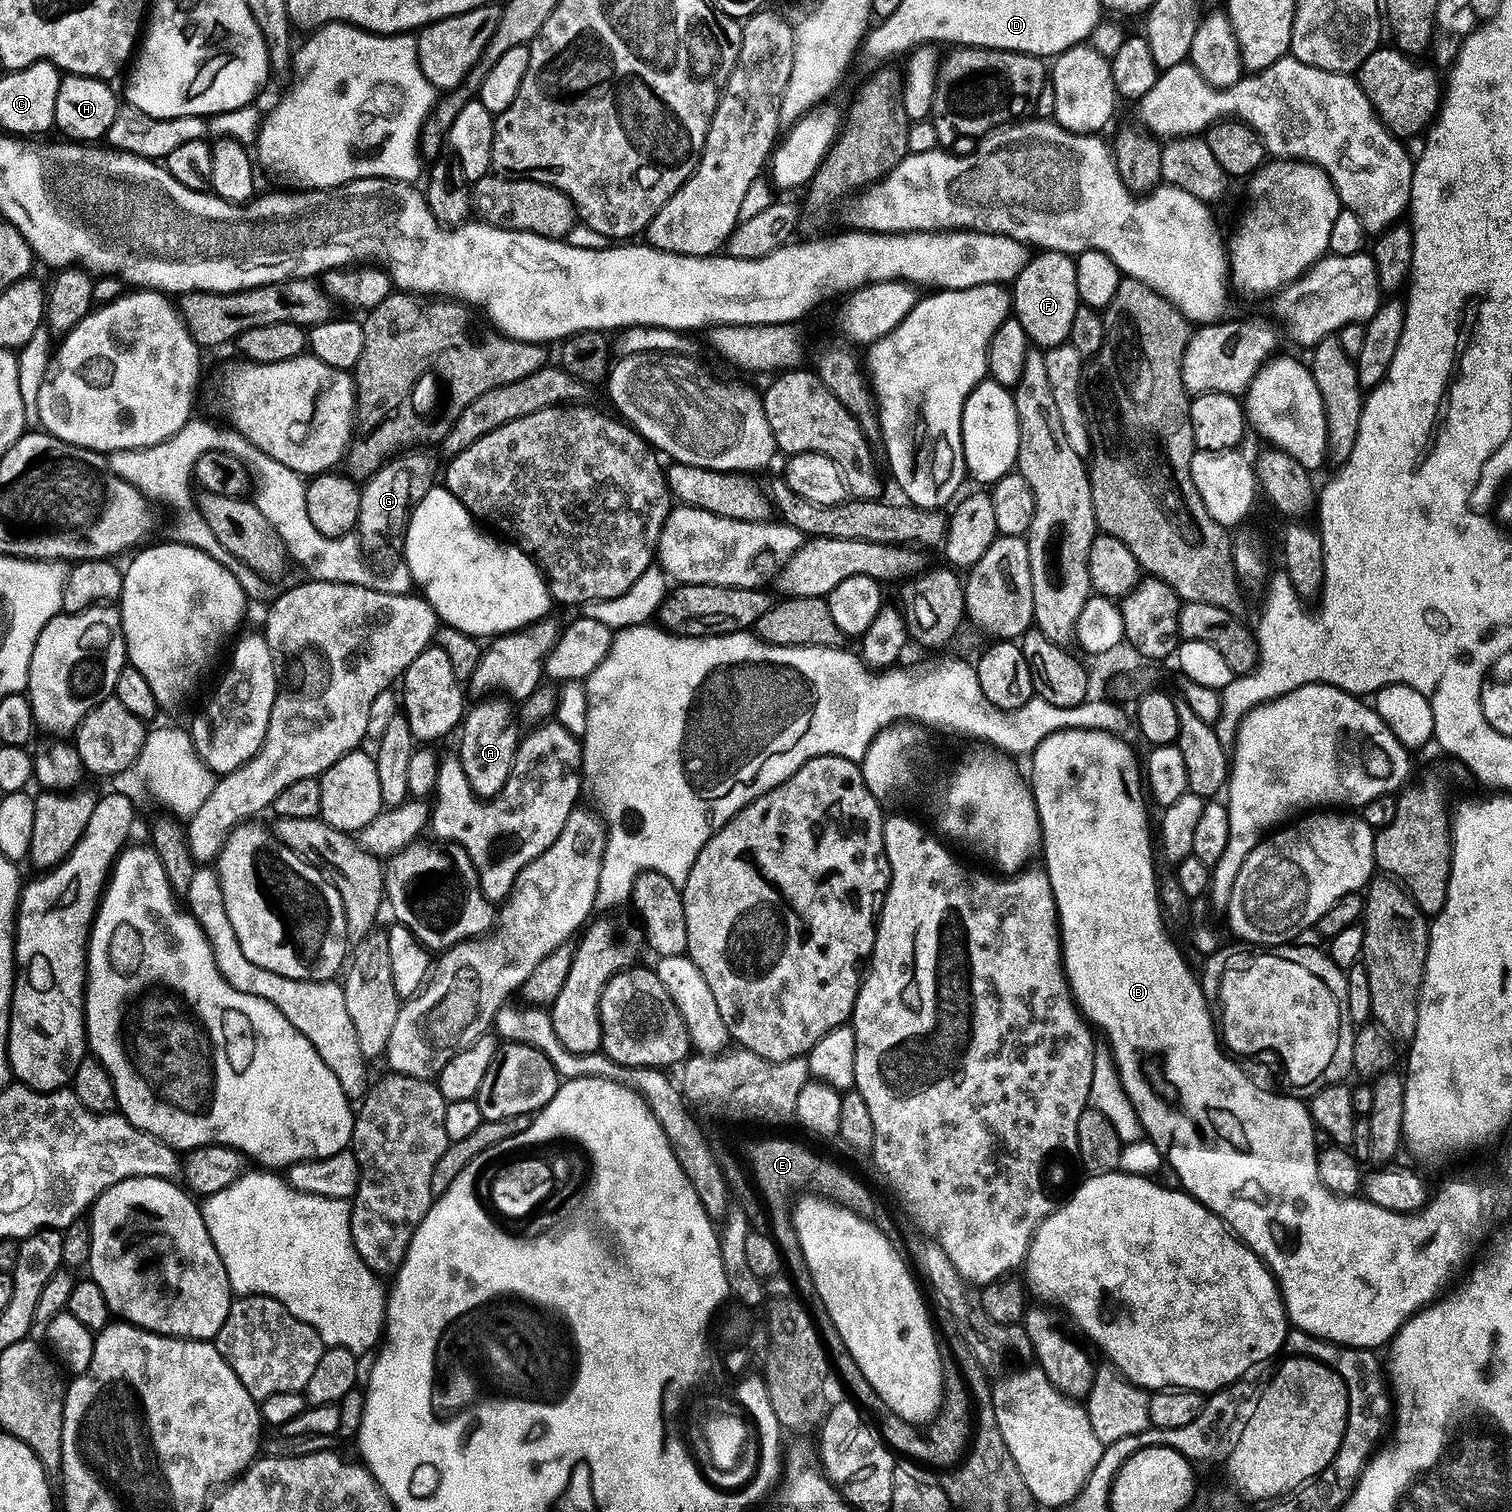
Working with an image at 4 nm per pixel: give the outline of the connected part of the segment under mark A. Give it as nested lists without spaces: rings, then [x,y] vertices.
[[[484,698],[467,709],[462,723],[464,737],[460,740],[460,768],[468,779],[467,787],[479,799],[491,802],[510,783],[516,752],[522,732],[516,729],[517,705],[508,698]]]

